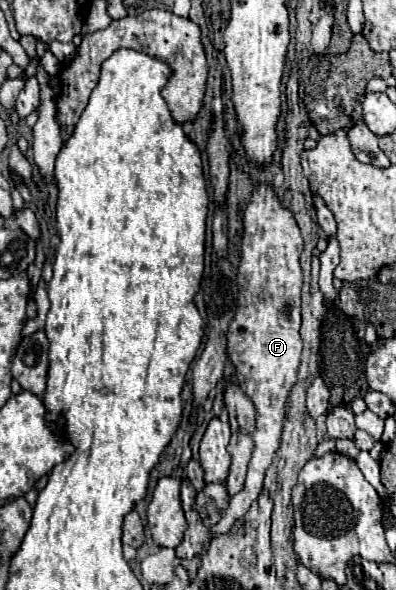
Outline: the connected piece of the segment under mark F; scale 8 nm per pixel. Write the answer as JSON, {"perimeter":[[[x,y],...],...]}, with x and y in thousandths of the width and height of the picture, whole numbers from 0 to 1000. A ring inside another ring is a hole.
{"perimeter":[[[649,314],[614,358],[609,446],[598,459],[604,517],[593,527],[593,541],[583,544],[573,561],[573,602],[598,625],[604,653],[639,676],[649,693],[649,727],[639,734],[644,764],[629,781],[614,832],[583,846],[558,883],[528,897],[533,910],[578,903],[593,883],[629,866],[639,849],[649,849],[664,829],[669,798],[679,795],[694,764],[705,761],[715,727],[710,714],[720,710],[720,680],[750,646],[750,625],[765,592],[765,578],[755,568],[765,486],[765,456],[755,446],[760,425],[765,402],[745,364],[725,351],[715,351],[689,314]]]}

